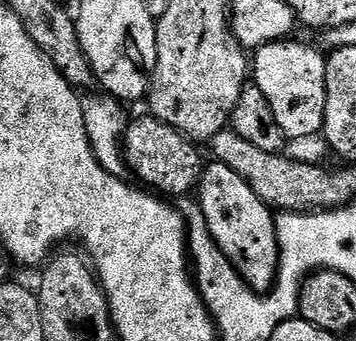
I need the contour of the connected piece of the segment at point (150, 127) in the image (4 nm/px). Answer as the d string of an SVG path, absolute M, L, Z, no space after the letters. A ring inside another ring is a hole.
M144 114L138 120L130 119L125 125L125 134L123 137L123 155L130 173L134 172L138 176L140 183L146 189L160 194L165 198L174 198L173 196L185 196L189 191L196 189L201 183L201 173L207 167L207 160L201 157L201 152L194 141L188 140L179 130L167 126L159 118L151 114Z

